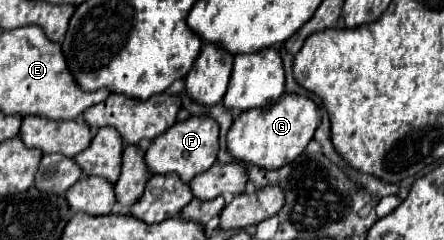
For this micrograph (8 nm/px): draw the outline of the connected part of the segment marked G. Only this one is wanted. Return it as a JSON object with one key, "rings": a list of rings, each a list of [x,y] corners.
{"rings":[[[283,93],[281,99],[271,107],[249,109],[241,113],[227,133],[227,149],[237,161],[255,163],[263,169],[279,169],[303,153],[303,149],[313,139],[319,123],[321,115],[313,99],[305,95]]]}

